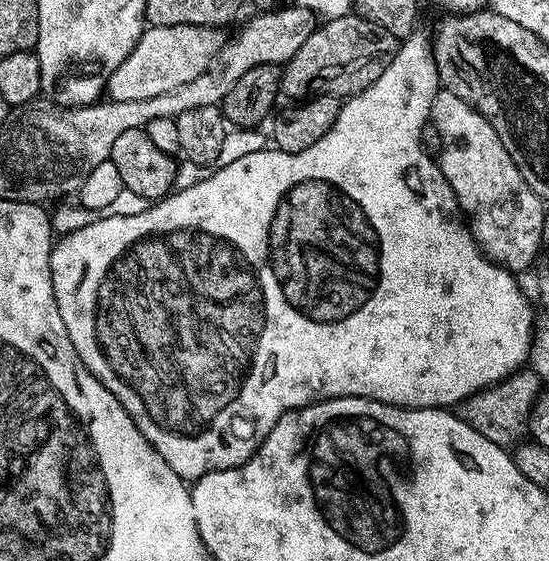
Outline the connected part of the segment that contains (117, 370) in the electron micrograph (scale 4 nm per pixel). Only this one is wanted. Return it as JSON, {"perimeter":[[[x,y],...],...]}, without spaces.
{"perimeter":[[[422,31],[410,33],[402,38],[399,50],[393,55],[392,62],[387,66],[381,77],[372,86],[361,89],[360,93],[346,98],[340,104],[339,114],[329,127],[329,131],[313,147],[309,147],[300,153],[282,153],[277,148],[266,147],[249,154],[243,159],[237,159],[228,166],[218,166],[211,177],[195,186],[180,189],[169,193],[166,197],[148,204],[142,214],[117,215],[116,217],[98,216],[94,223],[74,230],[69,234],[69,241],[65,242],[63,249],[52,248],[51,251],[51,282],[57,299],[57,307],[61,311],[61,320],[68,329],[67,334],[85,367],[95,376],[108,391],[121,403],[145,439],[165,459],[165,463],[174,465],[177,475],[188,483],[194,483],[207,473],[236,469],[238,465],[244,465],[248,459],[261,447],[264,439],[273,431],[275,425],[287,413],[294,409],[303,409],[306,405],[313,405],[316,401],[329,401],[332,397],[364,397],[370,401],[380,401],[386,405],[396,405],[402,409],[438,409],[440,407],[455,407],[466,397],[471,397],[481,389],[488,389],[490,385],[496,385],[506,381],[512,373],[516,372],[524,364],[528,351],[533,342],[533,325],[531,327],[531,305],[527,302],[525,294],[519,290],[516,274],[511,270],[496,265],[479,249],[479,244],[471,237],[471,231],[467,228],[466,220],[459,208],[455,193],[449,187],[449,183],[443,178],[439,170],[439,162],[423,150],[421,143],[421,131],[429,124],[433,99],[441,91],[439,83],[439,71],[435,62],[435,50],[430,36]]]}

